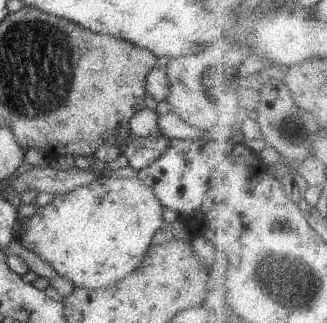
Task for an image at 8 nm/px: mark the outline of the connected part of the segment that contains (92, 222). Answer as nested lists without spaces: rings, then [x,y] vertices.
[[[102,176],[88,185],[76,187],[69,193],[54,196],[48,205],[39,207],[32,217],[26,218],[22,225],[22,239],[16,239],[25,249],[40,255],[45,263],[50,263],[58,275],[68,279],[75,287],[104,289],[136,271],[150,243],[153,243],[154,235],[165,226],[164,211],[163,204],[156,198],[153,190],[140,179],[114,179]]]

